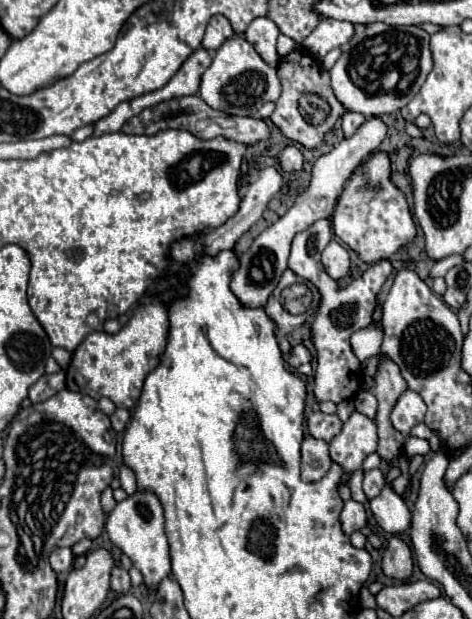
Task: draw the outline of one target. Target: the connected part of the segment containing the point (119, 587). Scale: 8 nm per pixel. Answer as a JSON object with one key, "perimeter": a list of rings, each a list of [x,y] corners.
{"perimeter":[[[120,565],[114,567],[112,571],[112,591],[116,593],[128,593],[130,591],[130,575],[126,569],[122,569]]]}

